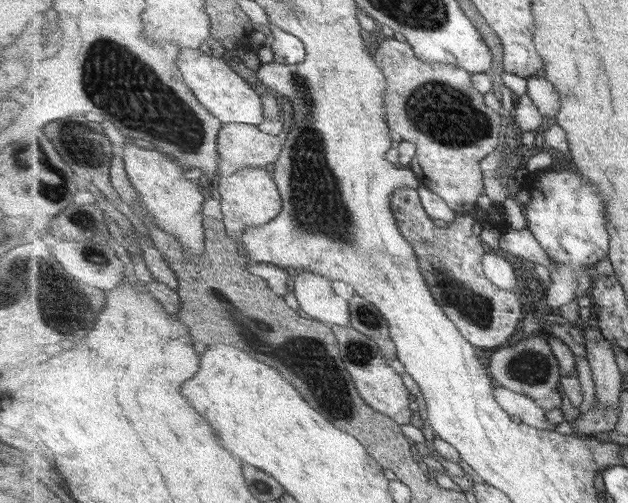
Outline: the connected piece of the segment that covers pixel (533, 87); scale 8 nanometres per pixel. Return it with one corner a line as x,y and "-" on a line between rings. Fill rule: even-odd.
533,76
527,80
527,95
539,106
543,119
557,121
557,112
561,108
561,95
547,77

